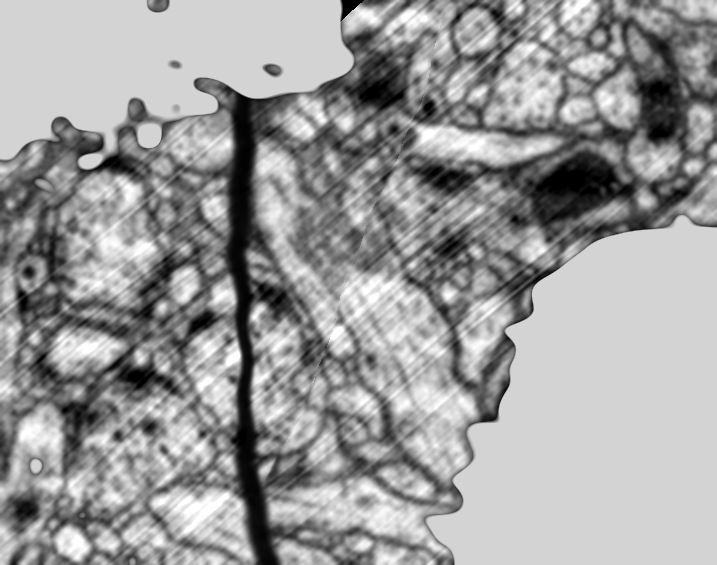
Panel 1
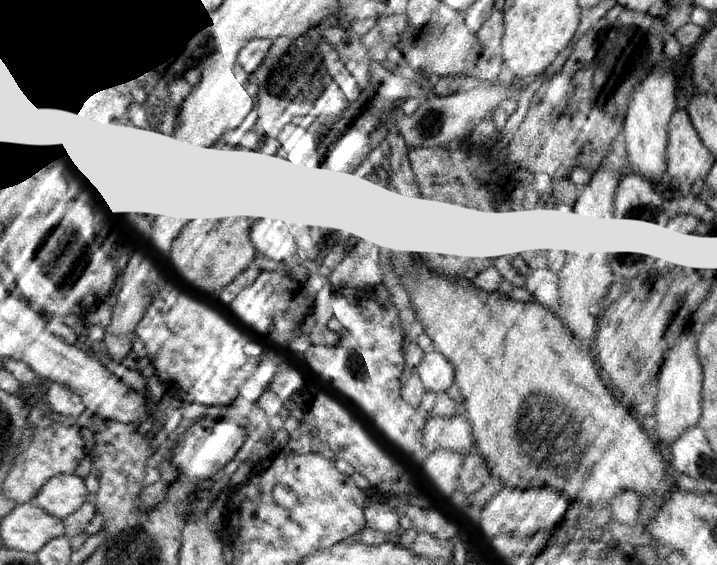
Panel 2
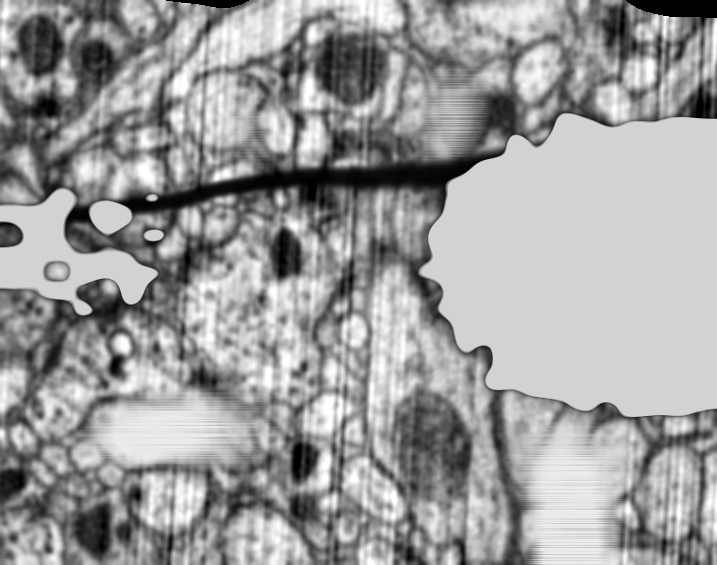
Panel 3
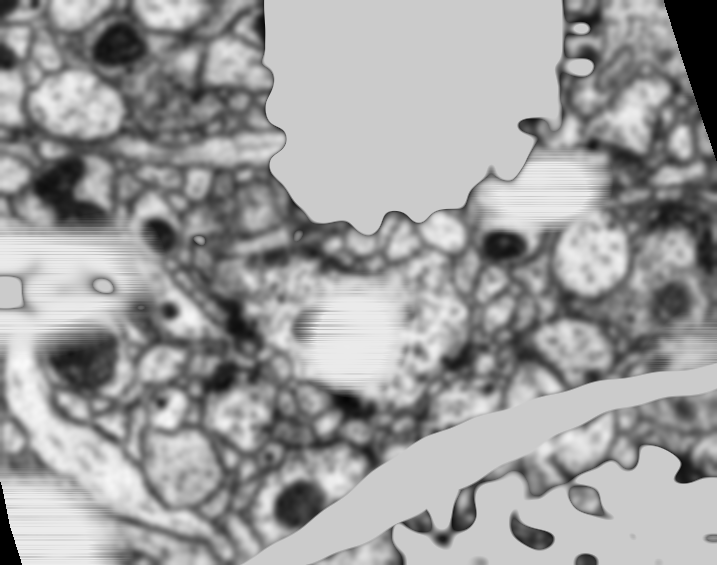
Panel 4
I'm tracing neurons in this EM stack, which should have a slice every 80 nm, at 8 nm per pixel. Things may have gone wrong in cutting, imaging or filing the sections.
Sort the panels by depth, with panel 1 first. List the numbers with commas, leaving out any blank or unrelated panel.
1, 2, 3, 4

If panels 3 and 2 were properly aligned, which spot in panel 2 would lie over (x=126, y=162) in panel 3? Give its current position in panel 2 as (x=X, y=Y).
(x=185, y=307)

